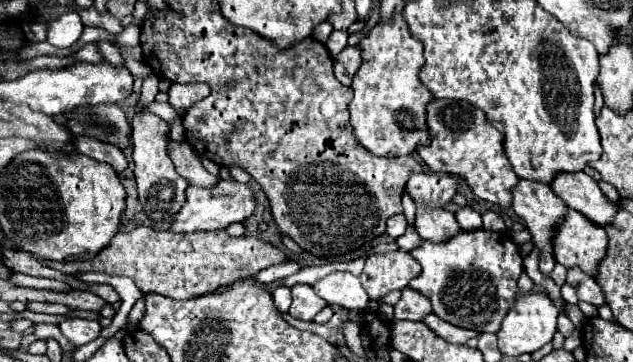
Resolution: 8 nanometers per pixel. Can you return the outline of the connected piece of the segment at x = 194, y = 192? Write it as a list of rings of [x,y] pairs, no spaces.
[[[219,180],[219,184],[215,188],[189,186],[187,188],[187,200],[181,206],[181,210],[175,214],[169,230],[175,234],[221,230],[233,222],[245,222],[253,210],[255,210],[255,198],[253,198],[251,188],[245,184],[231,182],[231,180]]]

